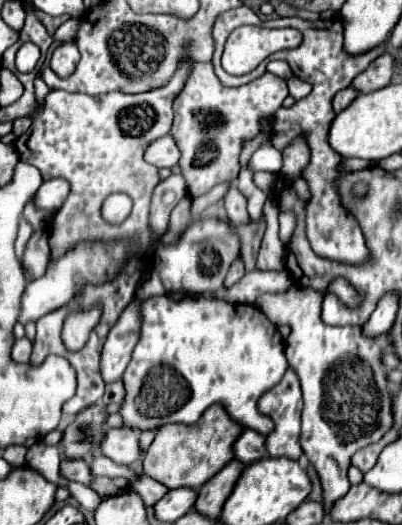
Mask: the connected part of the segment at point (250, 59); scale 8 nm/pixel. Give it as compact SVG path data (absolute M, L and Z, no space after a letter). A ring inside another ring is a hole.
M241 26L228 37L222 68L228 74L248 74L252 72L266 56L278 50L298 48L302 44L302 34L296 28L282 28L268 32L269 37L261 37L258 26Z

